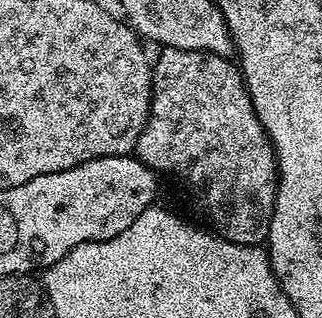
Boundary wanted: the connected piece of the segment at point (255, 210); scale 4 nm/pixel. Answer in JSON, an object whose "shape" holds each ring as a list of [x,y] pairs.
{"shape":[[[162,48],[157,60],[153,61],[154,93],[150,99],[150,117],[136,142],[134,152],[143,164],[147,164],[155,174],[163,177],[175,176],[186,188],[194,191],[194,200],[202,207],[205,223],[224,240],[231,240],[237,244],[261,245],[270,235],[270,216],[274,213],[274,196],[278,193],[278,157],[274,154],[274,144],[264,130],[260,118],[252,104],[250,91],[246,88],[246,81],[242,79],[239,65],[233,59],[217,56],[211,52],[197,52],[196,50],[180,50],[179,48]]]}

